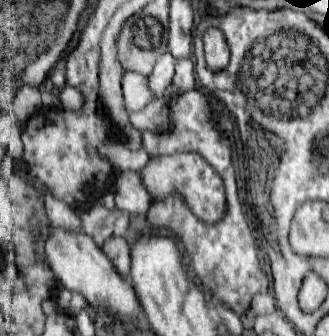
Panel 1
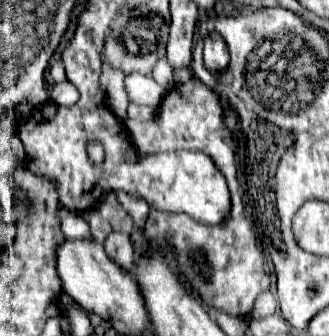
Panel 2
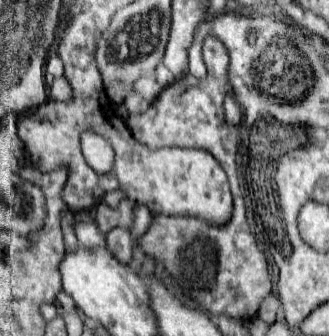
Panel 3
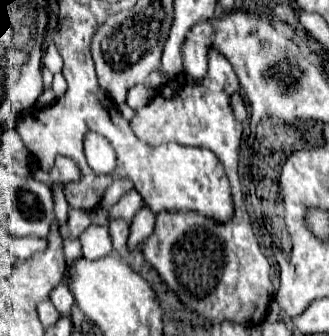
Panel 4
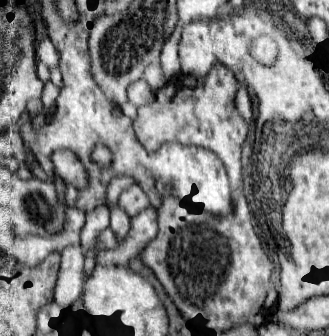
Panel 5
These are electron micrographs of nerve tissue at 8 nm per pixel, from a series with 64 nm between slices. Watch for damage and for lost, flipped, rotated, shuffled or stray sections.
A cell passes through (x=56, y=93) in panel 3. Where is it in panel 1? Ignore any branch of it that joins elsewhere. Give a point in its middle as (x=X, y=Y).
(x=72, y=100)

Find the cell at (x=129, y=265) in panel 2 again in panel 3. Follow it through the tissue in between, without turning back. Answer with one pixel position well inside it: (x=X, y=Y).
(x=119, y=243)

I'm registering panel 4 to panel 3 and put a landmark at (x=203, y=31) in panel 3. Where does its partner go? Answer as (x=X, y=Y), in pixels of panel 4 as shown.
(x=203, y=31)

